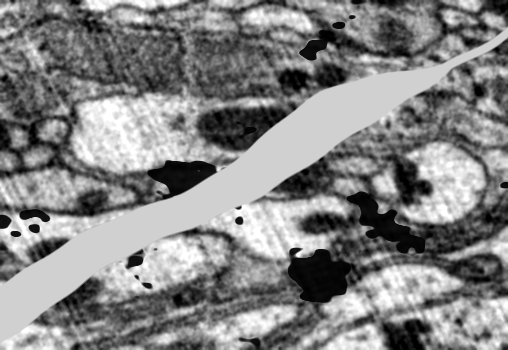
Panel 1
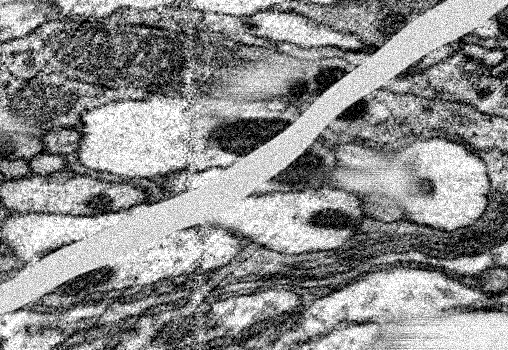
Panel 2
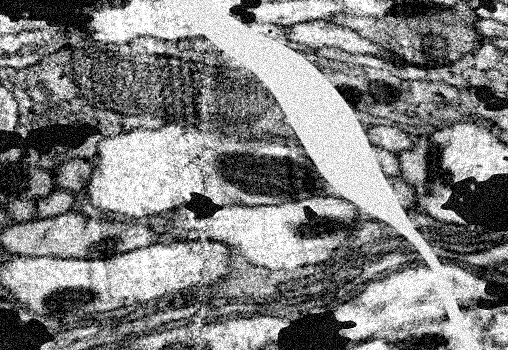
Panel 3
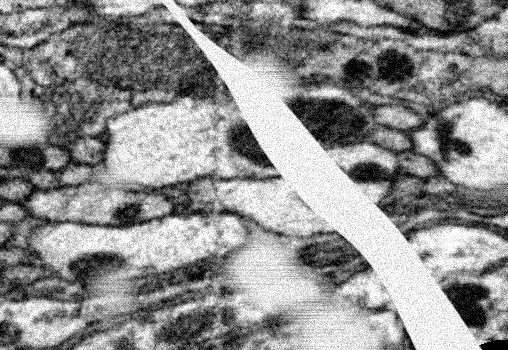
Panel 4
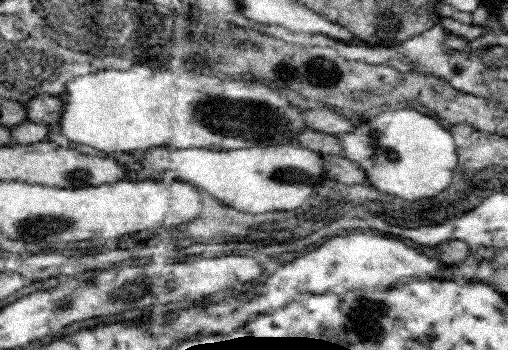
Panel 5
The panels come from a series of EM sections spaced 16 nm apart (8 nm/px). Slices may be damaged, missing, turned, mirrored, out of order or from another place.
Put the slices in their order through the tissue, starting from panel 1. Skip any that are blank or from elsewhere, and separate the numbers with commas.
1, 3, 4, 5, 2

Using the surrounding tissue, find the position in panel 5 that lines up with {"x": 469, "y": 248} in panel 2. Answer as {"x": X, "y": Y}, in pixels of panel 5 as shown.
{"x": 430, "y": 219}

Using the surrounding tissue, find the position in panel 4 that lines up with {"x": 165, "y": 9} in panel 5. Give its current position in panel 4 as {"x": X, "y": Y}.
{"x": 218, "y": 27}

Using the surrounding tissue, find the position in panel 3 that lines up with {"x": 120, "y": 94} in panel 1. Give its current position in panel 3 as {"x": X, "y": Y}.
{"x": 140, "y": 129}

